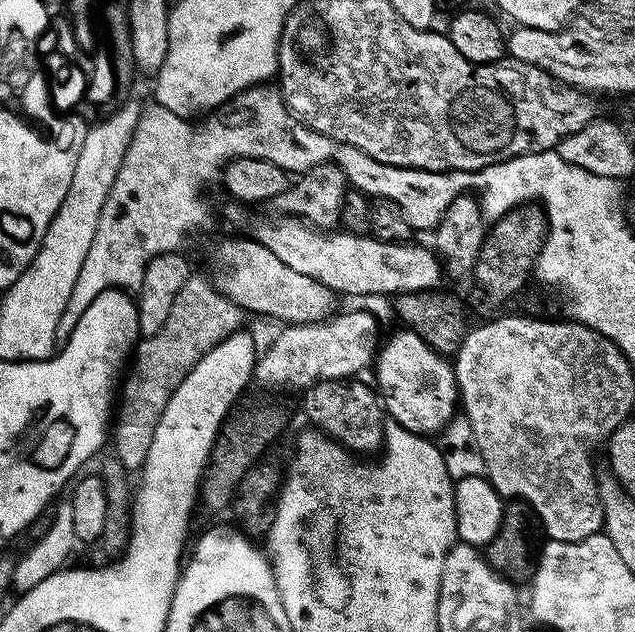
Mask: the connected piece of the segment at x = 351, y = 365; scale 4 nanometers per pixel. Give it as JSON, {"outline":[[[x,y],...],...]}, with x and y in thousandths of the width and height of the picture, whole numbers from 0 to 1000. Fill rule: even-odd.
{"outline":[[[553,492],[548,495],[548,498],[539,498],[539,495],[534,495],[520,505],[510,505],[506,511],[460,511],[457,514],[447,516],[444,522],[446,525],[443,525],[441,530],[428,540],[427,551],[424,551],[422,555],[416,559],[416,562],[413,557],[413,560],[406,563],[398,600],[403,608],[408,604],[409,609],[414,612],[446,612],[450,609],[450,606],[454,606],[454,609],[458,612],[471,612],[471,616],[482,616],[490,614],[491,611],[494,611],[496,606],[501,606],[504,601],[551,601],[554,595],[561,592],[557,590],[557,587],[572,587],[576,584],[578,579],[580,585],[580,582],[583,582],[586,576],[592,573],[594,557],[600,547],[600,530],[597,536],[597,511],[578,492]]]}

